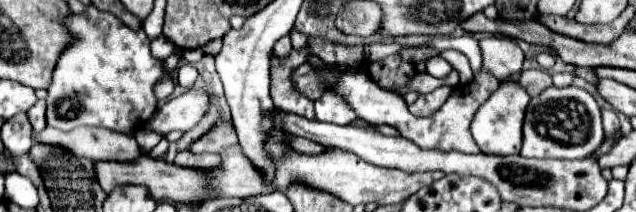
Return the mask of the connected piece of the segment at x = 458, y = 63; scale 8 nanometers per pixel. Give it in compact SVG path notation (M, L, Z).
M447 49L447 51L441 51L439 57L443 57L443 59L445 59L445 61L459 73L459 77L461 77L461 85L467 85L467 83L471 81L473 71L471 71L469 61L467 61L467 57L465 57L463 53L459 53L459 51L455 51L455 49Z

